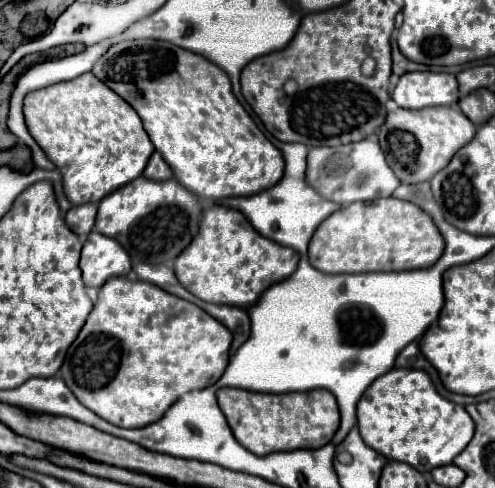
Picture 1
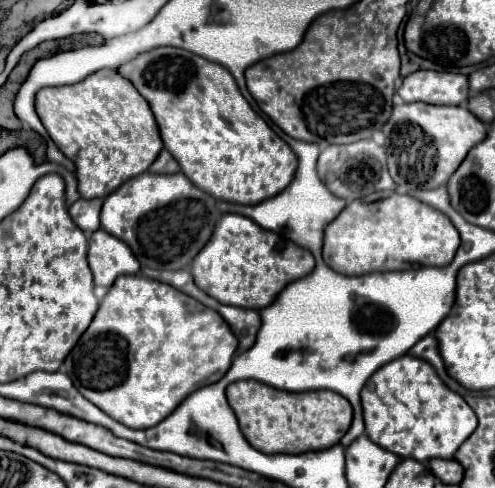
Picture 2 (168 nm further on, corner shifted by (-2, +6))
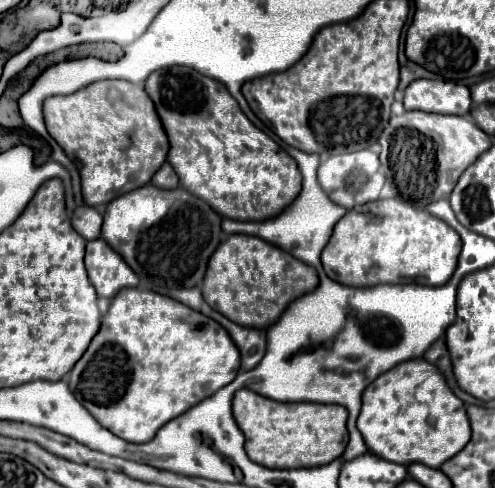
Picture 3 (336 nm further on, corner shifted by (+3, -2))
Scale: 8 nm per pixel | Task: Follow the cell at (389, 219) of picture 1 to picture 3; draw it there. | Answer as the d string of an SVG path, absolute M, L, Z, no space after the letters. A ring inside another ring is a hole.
M402 200L386 202L386 216L346 212L322 250L326 274L344 286L378 286L418 282L426 286L446 284L456 268L462 242L440 218L414 210Z

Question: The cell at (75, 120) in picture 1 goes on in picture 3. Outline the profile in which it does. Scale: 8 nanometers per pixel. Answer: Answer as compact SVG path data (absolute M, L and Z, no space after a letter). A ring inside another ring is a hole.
M100 80L68 96L46 98L42 110L48 134L70 160L78 160L86 204L108 204L122 194L130 176L130 190L148 184L152 172L166 160L168 138L142 86L126 80Z

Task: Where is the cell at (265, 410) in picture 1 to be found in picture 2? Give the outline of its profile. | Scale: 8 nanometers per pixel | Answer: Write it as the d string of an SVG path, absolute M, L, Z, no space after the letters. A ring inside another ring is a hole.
M241 380L227 386L227 400L237 414L247 442L265 454L303 454L339 444L351 426L353 408L347 398L331 390L285 392L263 382Z

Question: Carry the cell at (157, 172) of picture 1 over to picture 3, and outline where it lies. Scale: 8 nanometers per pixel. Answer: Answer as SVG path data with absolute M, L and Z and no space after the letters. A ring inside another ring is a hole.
M164 162L156 174L152 176L152 184L154 186L160 186L160 188L176 188L178 186L178 176L176 172L172 170L172 166L168 162Z

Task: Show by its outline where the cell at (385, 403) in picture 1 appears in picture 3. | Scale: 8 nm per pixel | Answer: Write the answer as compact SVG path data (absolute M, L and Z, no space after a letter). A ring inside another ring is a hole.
M422 358L406 360L380 374L362 394L358 430L372 454L408 466L414 462L440 468L470 442L464 402L452 394L444 376Z

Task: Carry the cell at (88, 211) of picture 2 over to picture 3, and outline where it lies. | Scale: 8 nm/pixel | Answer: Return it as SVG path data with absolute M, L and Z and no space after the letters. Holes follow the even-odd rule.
M78 206L72 214L72 226L82 238L96 240L102 228L102 214L92 206Z

